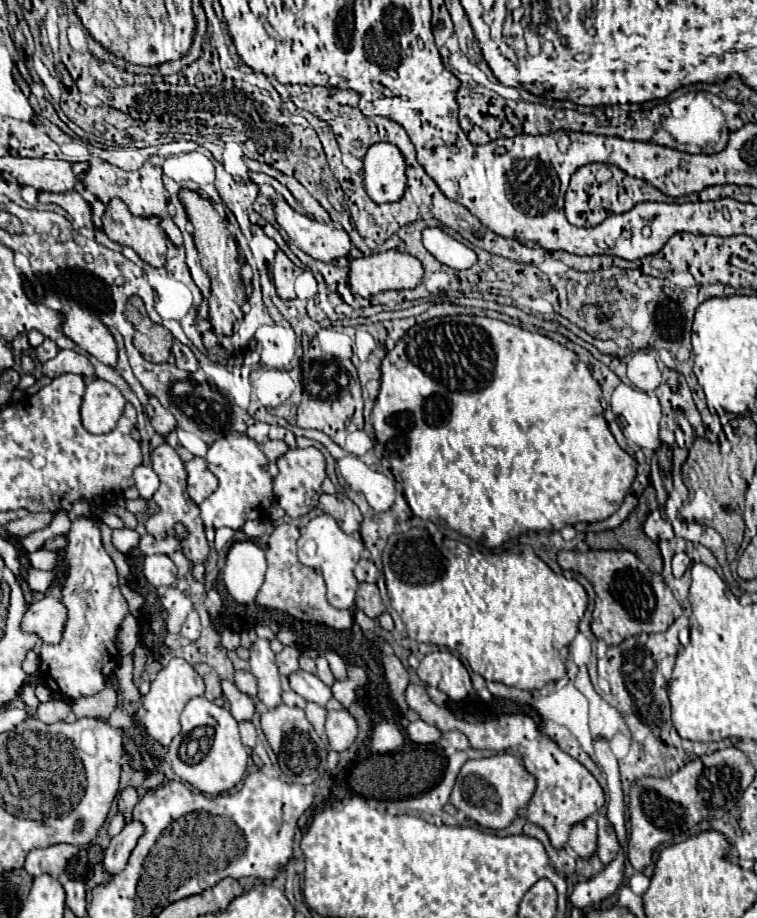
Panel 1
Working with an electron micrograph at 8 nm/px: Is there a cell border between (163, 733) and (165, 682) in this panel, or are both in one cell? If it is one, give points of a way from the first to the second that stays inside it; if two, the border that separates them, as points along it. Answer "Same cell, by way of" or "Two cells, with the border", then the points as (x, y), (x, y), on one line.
Same cell, by way of (165, 708)

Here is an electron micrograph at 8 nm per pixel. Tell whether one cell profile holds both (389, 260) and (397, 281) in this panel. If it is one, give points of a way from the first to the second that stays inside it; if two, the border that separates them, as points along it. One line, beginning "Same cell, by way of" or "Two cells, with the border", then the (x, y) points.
Same cell, by way of (392, 281)

